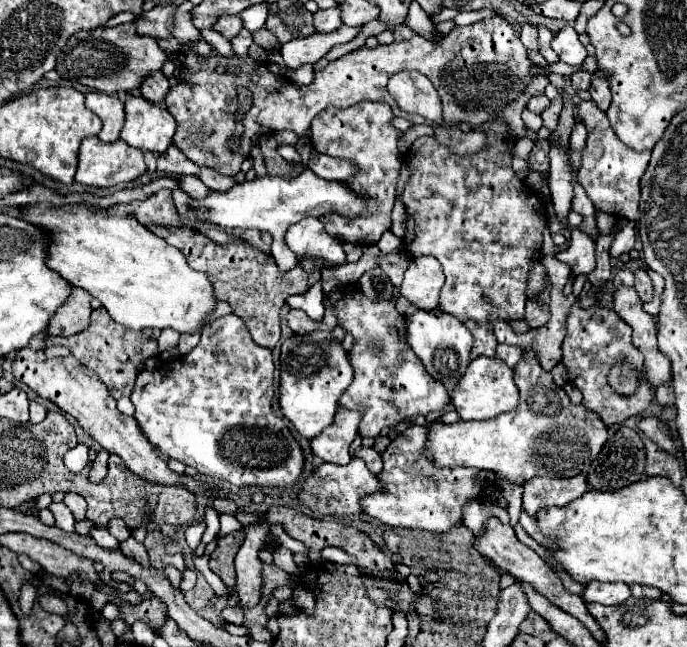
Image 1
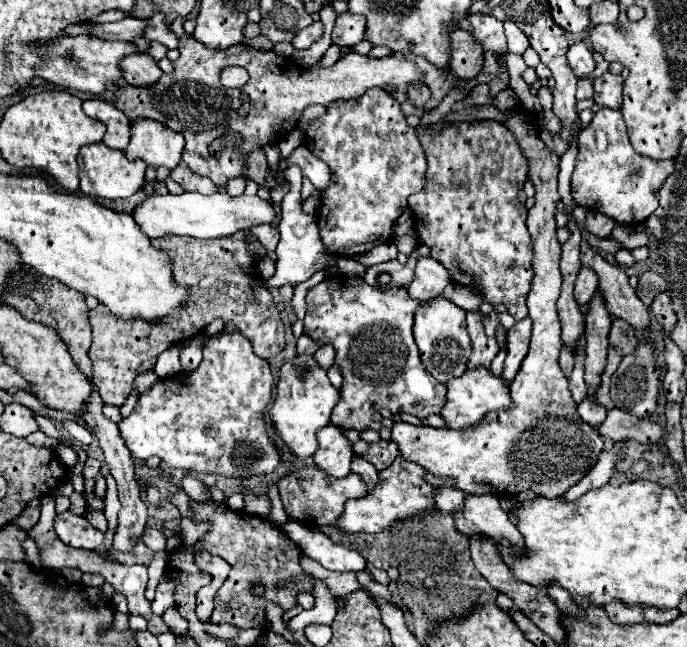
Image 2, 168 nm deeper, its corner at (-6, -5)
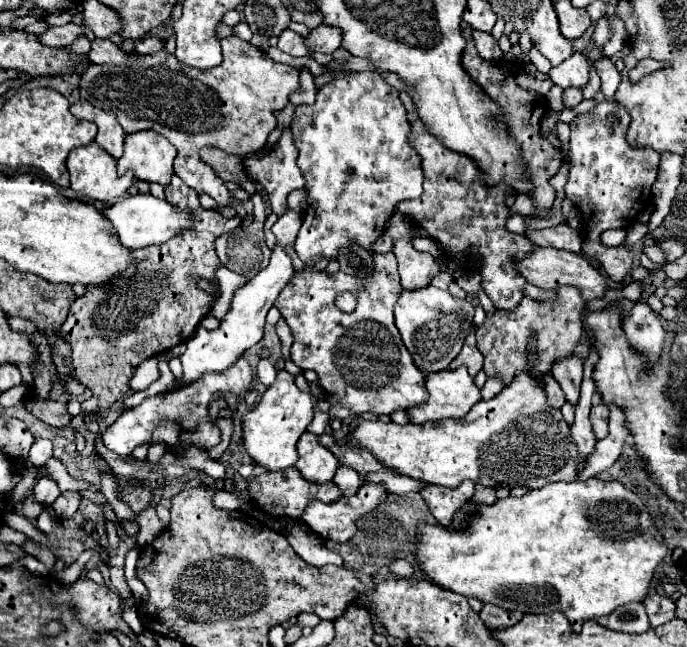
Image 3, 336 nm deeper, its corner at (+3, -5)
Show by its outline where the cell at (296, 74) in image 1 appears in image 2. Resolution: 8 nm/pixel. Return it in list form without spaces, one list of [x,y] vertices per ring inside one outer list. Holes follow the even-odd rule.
[[[332,44],[332,46],[328,48],[328,52],[324,54],[324,58],[320,60],[320,64],[316,64],[316,68],[320,68],[320,66],[332,66],[332,64],[336,64],[336,62],[340,60],[340,56],[342,56],[340,48],[338,48],[336,44]]]

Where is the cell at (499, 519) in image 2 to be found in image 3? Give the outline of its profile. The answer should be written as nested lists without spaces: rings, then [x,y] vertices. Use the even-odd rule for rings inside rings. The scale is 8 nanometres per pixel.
[[[463,482],[459,488],[439,488],[439,486],[431,484],[431,486],[423,488],[423,492],[421,492],[431,514],[443,526],[449,526],[453,522],[455,512],[465,502],[469,502],[473,494],[475,494],[475,484],[471,484],[471,482]]]

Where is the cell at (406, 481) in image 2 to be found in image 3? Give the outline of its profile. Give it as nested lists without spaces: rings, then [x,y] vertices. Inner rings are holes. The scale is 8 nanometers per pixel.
[[[363,484],[355,496],[343,496],[337,502],[311,502],[307,510],[303,512],[301,520],[321,538],[333,540],[333,542],[347,542],[355,536],[357,532],[357,520],[359,516],[365,516],[379,504],[387,500],[387,488],[383,484]]]

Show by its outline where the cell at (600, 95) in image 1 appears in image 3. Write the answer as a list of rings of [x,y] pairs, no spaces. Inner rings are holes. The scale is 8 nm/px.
[[[601,58],[601,60],[595,62],[595,70],[597,70],[599,78],[601,78],[601,92],[603,92],[603,96],[607,100],[613,100],[613,94],[615,94],[615,90],[619,86],[619,80],[621,80],[615,64],[609,58]]]

